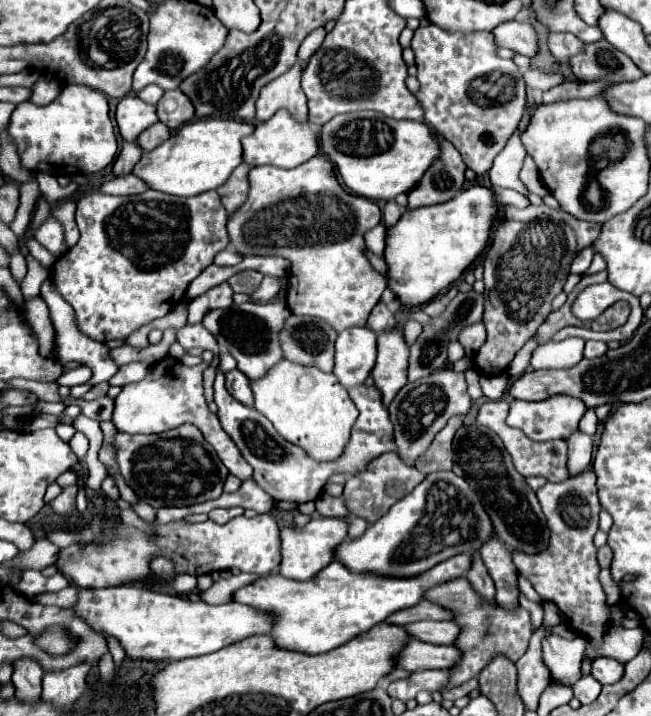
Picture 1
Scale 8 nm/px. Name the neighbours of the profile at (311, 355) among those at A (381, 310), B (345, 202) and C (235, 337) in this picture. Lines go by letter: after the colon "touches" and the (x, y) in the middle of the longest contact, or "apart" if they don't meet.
A: apart
B: touches (317, 317)
C: touches (279, 333)

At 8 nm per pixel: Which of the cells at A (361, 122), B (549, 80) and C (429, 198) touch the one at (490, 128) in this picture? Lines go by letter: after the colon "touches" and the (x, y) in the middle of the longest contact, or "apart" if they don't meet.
A: touches (431, 127)
B: touches (524, 80)
C: touches (455, 148)

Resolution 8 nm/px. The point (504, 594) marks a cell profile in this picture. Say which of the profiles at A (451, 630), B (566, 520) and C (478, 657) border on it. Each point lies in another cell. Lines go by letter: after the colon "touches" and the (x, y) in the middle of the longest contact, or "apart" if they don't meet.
A: apart
B: touches (513, 562)
C: touches (505, 608)

